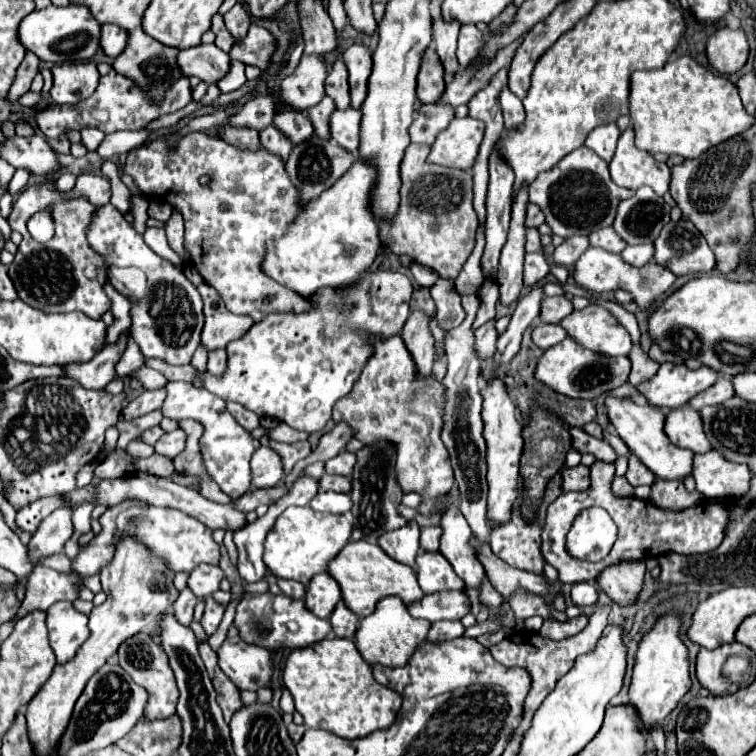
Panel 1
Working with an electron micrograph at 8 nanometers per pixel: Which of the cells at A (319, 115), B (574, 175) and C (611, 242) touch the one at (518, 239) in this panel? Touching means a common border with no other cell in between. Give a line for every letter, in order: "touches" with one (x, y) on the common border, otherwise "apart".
A: apart
B: touches (528, 192)
C: apart

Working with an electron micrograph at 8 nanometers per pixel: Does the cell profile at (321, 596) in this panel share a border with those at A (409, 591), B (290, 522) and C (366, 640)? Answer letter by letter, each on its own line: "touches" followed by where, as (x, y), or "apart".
A: touches (336, 582)
B: touches (314, 575)
C: apart

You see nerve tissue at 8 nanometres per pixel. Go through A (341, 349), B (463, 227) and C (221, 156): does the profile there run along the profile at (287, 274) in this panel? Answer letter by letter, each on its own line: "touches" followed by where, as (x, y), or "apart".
A: touches (339, 287)
B: touches (378, 233)
C: touches (264, 255)

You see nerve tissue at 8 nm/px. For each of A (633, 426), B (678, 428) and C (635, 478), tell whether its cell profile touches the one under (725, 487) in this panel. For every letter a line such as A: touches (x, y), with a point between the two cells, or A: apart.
A: touches (692, 463)
B: touches (702, 452)
C: apart

